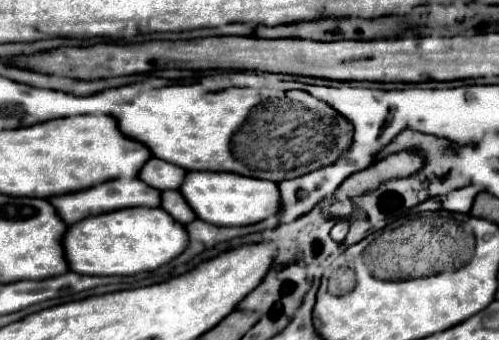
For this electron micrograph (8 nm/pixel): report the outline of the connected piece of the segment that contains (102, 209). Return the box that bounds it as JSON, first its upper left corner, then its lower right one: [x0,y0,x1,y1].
[50,179,160,225]

